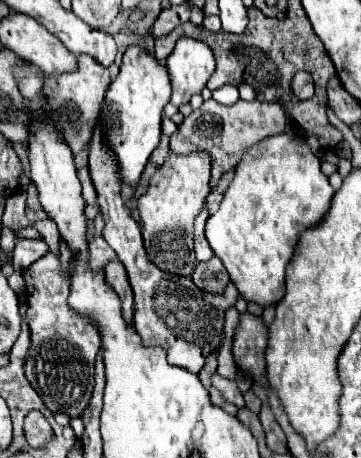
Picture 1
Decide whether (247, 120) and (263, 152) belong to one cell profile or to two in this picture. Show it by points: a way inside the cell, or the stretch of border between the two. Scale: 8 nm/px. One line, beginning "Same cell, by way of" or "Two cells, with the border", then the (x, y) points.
Two cells, with the border (234, 171), (242, 160), (244, 153), (250, 147), (257, 145), (264, 139), (285, 134)

